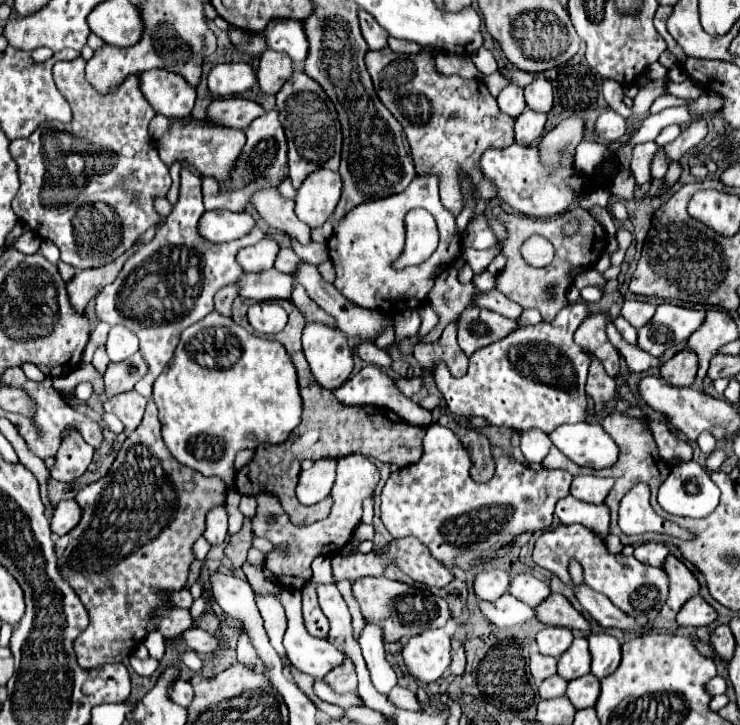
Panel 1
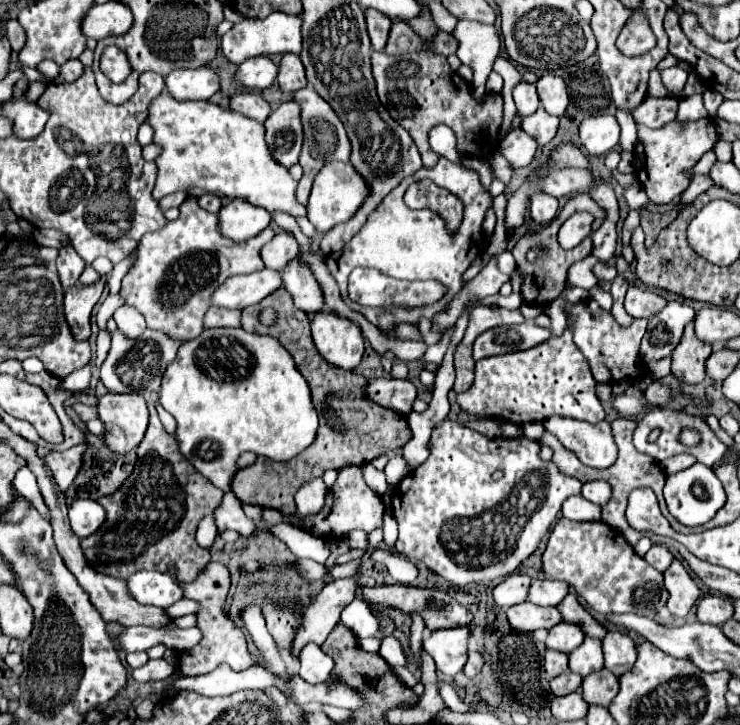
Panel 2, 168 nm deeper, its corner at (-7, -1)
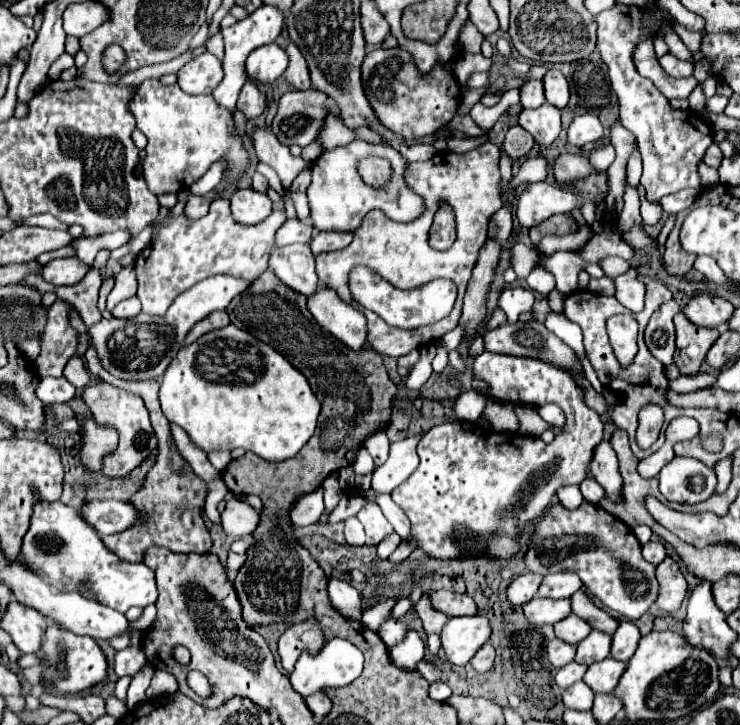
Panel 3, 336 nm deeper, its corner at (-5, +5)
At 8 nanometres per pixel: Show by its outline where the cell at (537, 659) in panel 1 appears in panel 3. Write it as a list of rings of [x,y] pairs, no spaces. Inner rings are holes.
[[[552,639],[548,643],[548,659],[556,669],[560,669],[560,667],[568,665],[570,661],[574,661],[574,653],[576,653],[576,645],[564,643],[560,639]]]

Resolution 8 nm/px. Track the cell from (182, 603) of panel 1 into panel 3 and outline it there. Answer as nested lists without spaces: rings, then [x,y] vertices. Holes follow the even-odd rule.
[[[40,501],[34,505],[22,553],[32,569],[40,569],[50,577],[54,589],[76,591],[80,583],[88,583],[102,605],[108,605],[120,613],[126,613],[130,607],[148,607],[158,599],[154,571],[144,563],[120,561],[102,545],[98,533],[82,521],[80,513],[60,501]]]

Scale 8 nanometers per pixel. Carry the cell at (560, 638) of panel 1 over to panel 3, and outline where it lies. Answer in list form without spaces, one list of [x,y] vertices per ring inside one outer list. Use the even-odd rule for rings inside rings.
[[[568,615],[566,619],[562,619],[554,625],[556,637],[566,643],[580,643],[590,631],[592,631],[590,625],[586,621],[582,621],[578,615]]]

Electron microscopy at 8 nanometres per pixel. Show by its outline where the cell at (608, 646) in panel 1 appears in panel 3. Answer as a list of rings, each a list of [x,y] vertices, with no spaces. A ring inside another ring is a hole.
[[[622,621],[616,629],[616,633],[612,635],[612,649],[610,649],[610,657],[618,659],[618,661],[630,661],[630,657],[634,655],[636,647],[640,641],[640,631],[634,623],[630,621]]]

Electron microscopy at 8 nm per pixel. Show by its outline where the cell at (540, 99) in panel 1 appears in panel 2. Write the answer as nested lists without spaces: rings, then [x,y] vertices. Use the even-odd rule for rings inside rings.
[[[542,75],[536,81],[536,87],[538,87],[542,107],[550,115],[558,115],[558,117],[564,115],[564,111],[568,107],[568,89],[566,89],[566,83],[562,81],[562,77]]]

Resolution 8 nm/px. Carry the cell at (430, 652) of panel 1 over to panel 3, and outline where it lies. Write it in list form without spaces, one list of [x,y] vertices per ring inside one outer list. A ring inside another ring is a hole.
[[[482,615],[450,617],[440,633],[442,649],[452,665],[466,665],[474,657],[474,653],[488,641],[488,637],[490,625]]]

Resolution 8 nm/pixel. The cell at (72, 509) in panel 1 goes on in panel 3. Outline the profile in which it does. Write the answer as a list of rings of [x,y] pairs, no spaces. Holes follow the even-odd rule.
[[[114,499],[84,501],[80,515],[88,525],[92,525],[98,531],[100,537],[120,533],[122,529],[128,529],[138,521],[138,513],[130,503]]]

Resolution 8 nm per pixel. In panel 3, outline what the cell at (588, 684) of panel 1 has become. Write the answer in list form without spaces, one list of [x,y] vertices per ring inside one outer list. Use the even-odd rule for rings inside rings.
[[[606,657],[604,661],[592,663],[584,675],[584,683],[598,695],[598,693],[612,693],[618,685],[618,679],[622,677],[626,669],[626,663],[614,661],[612,657]]]

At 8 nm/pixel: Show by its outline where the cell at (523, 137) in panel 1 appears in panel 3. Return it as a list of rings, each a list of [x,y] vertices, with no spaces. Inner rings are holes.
[[[544,103],[534,111],[524,109],[520,113],[518,125],[526,129],[538,145],[544,147],[550,145],[560,133],[560,111],[550,103]]]

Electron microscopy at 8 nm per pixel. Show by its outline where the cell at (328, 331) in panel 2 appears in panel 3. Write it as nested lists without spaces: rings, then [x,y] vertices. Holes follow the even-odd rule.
[[[322,289],[308,297],[308,309],[318,325],[342,341],[348,349],[358,351],[366,341],[366,319],[332,289]]]

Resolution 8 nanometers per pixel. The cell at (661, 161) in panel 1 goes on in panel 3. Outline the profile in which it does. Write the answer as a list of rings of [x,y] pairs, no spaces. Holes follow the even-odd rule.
[[[712,143],[710,147],[706,150],[703,161],[710,167],[718,168],[723,155],[721,155],[721,150],[716,143]]]

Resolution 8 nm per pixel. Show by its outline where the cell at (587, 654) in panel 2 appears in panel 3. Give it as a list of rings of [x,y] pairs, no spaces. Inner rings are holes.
[[[590,631],[590,635],[578,643],[578,651],[574,661],[576,663],[584,663],[584,665],[592,665],[596,661],[602,661],[610,655],[610,635],[602,633],[602,631]]]

